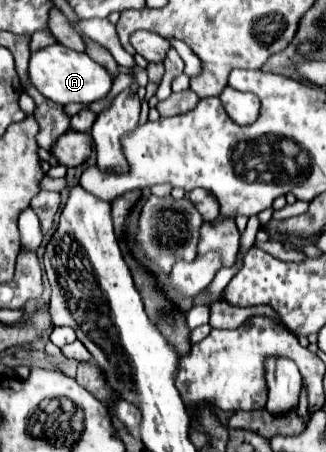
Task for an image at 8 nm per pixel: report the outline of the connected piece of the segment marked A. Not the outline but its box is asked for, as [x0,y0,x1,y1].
[28,43,112,105]

